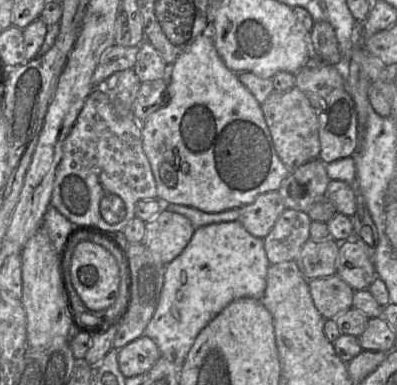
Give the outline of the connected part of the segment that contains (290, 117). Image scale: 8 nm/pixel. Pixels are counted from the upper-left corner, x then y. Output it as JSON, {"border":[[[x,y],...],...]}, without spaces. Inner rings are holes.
{"border":[[[294,86],[287,92],[272,92],[262,104],[262,111],[276,152],[289,173],[319,157],[321,150],[319,116],[307,96],[300,89]]]}

